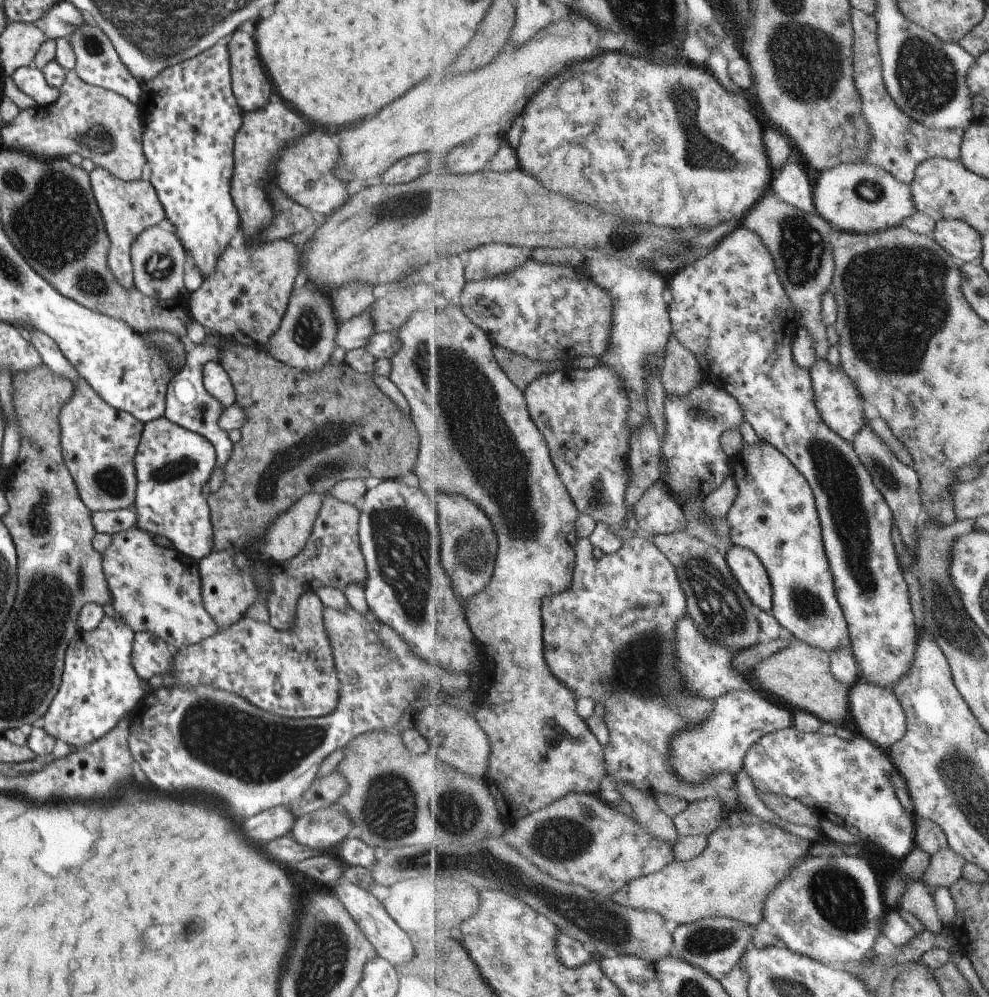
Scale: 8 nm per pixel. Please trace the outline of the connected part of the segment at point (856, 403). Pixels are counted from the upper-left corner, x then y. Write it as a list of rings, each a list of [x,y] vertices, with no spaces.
[[[818,358],[815,366],[809,368],[811,372],[811,382],[815,390],[815,404],[819,408],[819,414],[823,422],[840,434],[845,440],[854,442],[856,437],[864,430],[868,424],[868,414],[866,412],[867,402],[861,394],[858,384],[850,377],[850,374],[843,368],[842,362],[837,368],[833,368],[826,358]]]

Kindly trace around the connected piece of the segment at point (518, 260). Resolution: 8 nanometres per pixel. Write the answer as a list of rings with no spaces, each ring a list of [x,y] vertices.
[[[489,243],[472,249],[465,257],[465,276],[471,282],[512,273],[528,261],[529,254],[520,247]]]

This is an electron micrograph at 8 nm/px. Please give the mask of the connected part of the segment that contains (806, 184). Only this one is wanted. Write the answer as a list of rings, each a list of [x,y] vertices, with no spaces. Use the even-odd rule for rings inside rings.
[[[789,162],[773,175],[770,194],[777,195],[783,202],[790,204],[796,209],[802,210],[807,215],[817,215],[815,188],[807,174],[807,170],[799,162]]]

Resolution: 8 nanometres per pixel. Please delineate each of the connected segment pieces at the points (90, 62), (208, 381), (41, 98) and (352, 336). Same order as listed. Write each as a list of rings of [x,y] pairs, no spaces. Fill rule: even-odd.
[[[89,13],[84,14],[84,24],[74,31],[72,35],[67,37],[71,41],[72,51],[74,52],[74,67],[75,74],[85,84],[101,87],[108,91],[120,94],[129,102],[137,106],[140,98],[139,85],[136,78],[131,76],[131,73],[123,66],[123,63],[118,59],[117,53],[109,39],[96,25],[93,17]]]
[[[207,361],[201,370],[203,388],[222,404],[224,410],[235,402],[235,393],[228,374],[218,361]]]
[[[19,67],[11,73],[12,81],[15,86],[33,98],[37,107],[43,108],[55,102],[58,97],[58,89],[50,87],[43,78],[42,72],[29,67]]]
[[[369,307],[361,315],[355,315],[349,320],[343,321],[338,326],[334,346],[340,346],[345,352],[353,348],[365,346],[367,339],[374,332],[374,324],[370,314],[367,313]]]

